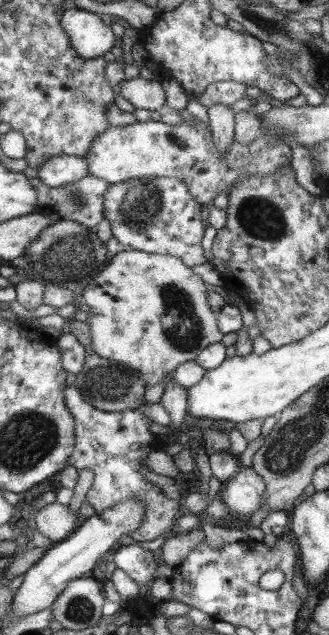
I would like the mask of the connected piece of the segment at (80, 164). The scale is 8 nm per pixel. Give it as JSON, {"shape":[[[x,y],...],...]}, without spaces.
{"shape":[[[61,154],[50,157],[38,167],[37,178],[42,184],[57,188],[66,183],[74,182],[88,175],[88,164],[84,157]]]}

